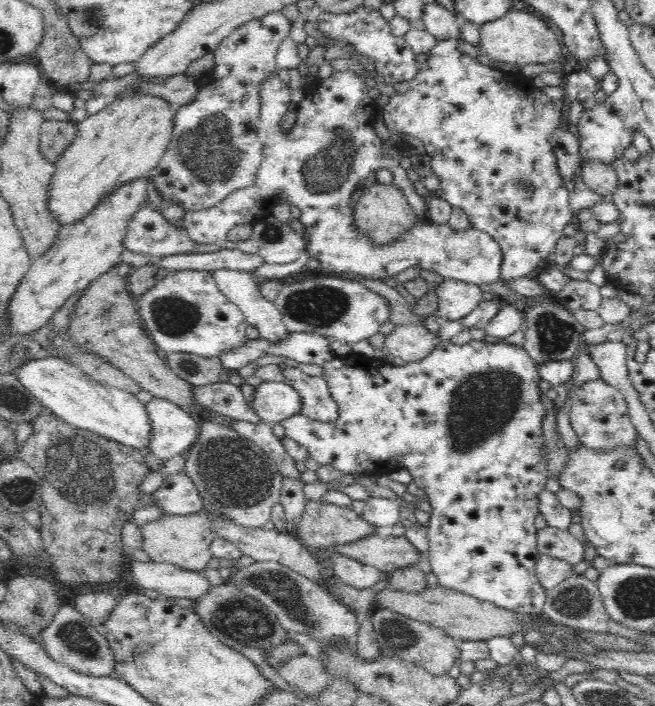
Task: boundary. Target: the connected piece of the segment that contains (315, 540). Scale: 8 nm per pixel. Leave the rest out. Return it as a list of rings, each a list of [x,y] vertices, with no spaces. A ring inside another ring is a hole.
[[[308,500],[304,506],[304,512],[300,516],[300,522],[292,526],[296,530],[296,536],[300,542],[306,546],[316,546],[316,548],[332,548],[338,544],[348,544],[348,542],[358,542],[364,536],[372,536],[374,526],[368,524],[362,516],[358,516],[352,508],[342,508],[324,500]]]

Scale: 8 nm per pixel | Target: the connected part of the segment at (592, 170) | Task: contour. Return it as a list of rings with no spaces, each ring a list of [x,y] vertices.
[[[588,160],[580,168],[582,168],[580,178],[586,182],[586,186],[594,190],[596,194],[608,196],[612,200],[612,194],[618,186],[618,172],[614,170],[614,166],[596,162],[596,160]]]

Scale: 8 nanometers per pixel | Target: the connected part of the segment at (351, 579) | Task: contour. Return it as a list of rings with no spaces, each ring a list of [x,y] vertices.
[[[326,552],[326,554],[330,554],[330,558],[332,558],[332,574],[336,574],[340,580],[344,580],[344,584],[364,590],[364,588],[374,588],[380,582],[382,570],[356,562],[356,560],[350,560],[350,558],[344,558],[344,556],[338,556],[338,554],[332,554],[332,552]]]

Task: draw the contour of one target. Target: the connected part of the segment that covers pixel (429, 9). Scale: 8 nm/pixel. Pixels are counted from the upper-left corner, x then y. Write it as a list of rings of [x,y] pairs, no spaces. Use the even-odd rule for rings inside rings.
[[[426,2],[424,4],[422,26],[438,40],[460,36],[460,18],[438,2]]]

